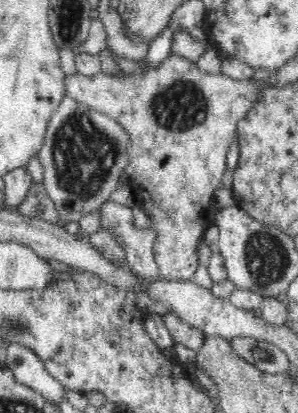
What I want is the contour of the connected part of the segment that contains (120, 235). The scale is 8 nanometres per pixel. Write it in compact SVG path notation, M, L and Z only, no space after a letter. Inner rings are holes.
M109 199L98 209L99 226L109 233L123 247L130 269L144 280L160 278L157 263L153 257L155 232L139 228L135 224L132 208Z

